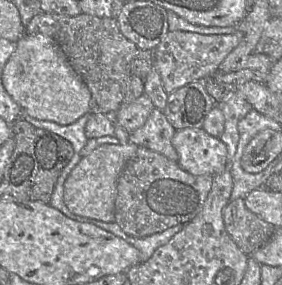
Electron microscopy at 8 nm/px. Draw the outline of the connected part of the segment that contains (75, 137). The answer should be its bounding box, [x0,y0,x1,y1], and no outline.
[21,109,90,153]

